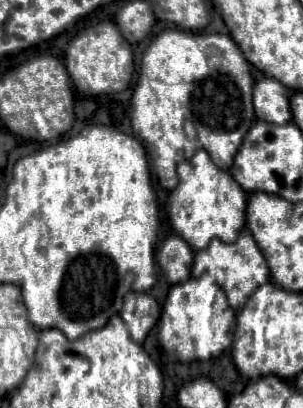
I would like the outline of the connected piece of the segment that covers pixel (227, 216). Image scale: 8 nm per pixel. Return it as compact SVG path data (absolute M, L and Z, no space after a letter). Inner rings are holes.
M197 151L191 159L179 163L179 185L169 193L169 221L181 239L193 247L193 251L205 249L211 239L221 239L225 243L233 243L239 231L245 227L245 207L247 195L241 185L231 177L231 173L221 171L211 159L207 151Z

